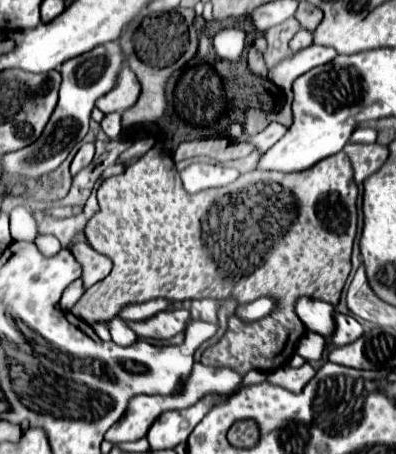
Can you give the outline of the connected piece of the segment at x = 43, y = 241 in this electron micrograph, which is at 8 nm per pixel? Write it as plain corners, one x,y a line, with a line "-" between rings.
38,235
38,237
34,239
34,243
36,243
38,251
40,251
42,255
46,255
46,257
52,257
52,255
56,255
56,253
62,249
60,241
58,241
56,237
52,237
52,235

